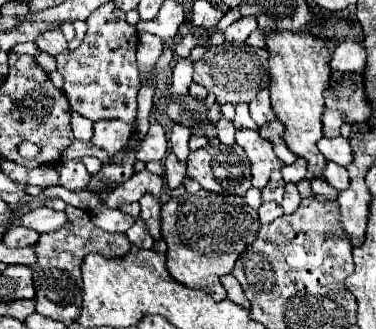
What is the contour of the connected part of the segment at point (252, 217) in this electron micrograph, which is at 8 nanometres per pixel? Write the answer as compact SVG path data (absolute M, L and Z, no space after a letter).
M204 189L164 203L162 225L162 237L168 243L166 257L170 275L182 285L204 289L214 301L226 299L226 289L220 283L220 277L232 273L236 259L254 243L260 229L258 211L254 211L244 197Z

